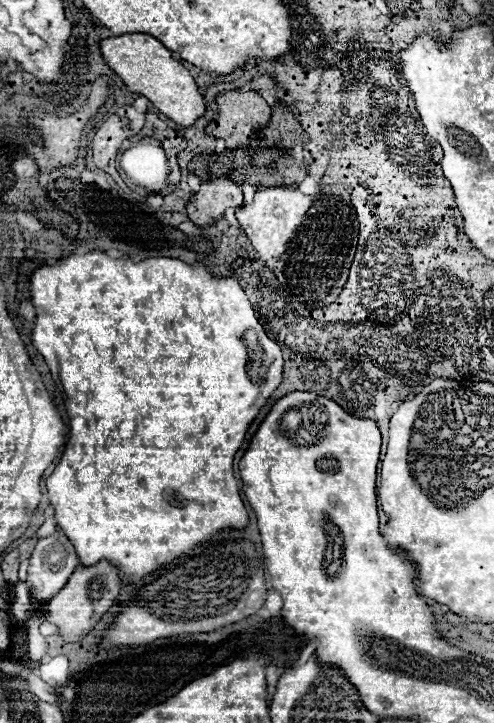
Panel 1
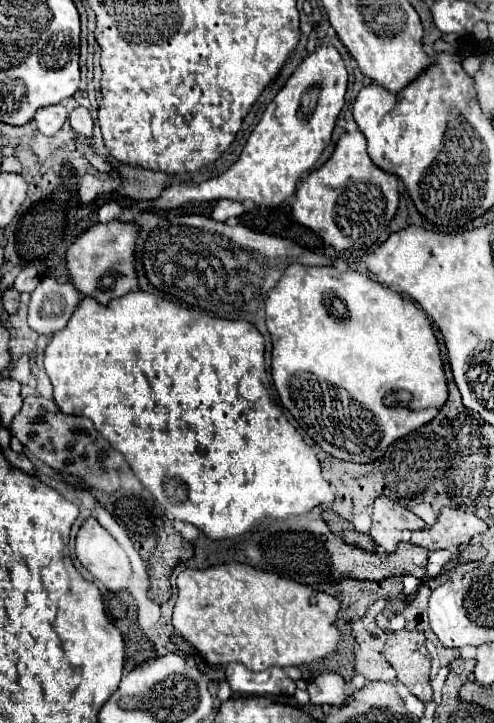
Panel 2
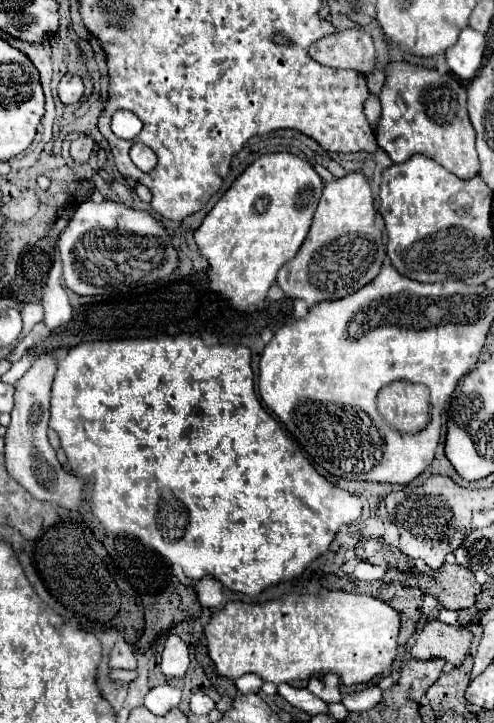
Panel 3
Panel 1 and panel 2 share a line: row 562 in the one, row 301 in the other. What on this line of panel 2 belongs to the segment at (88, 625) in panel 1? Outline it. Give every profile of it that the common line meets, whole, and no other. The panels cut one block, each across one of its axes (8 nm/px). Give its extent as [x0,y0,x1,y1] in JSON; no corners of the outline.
[66,220,138,306]

